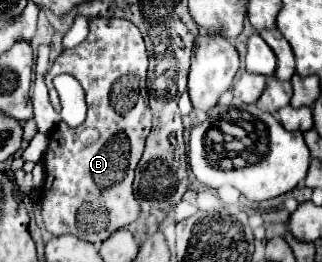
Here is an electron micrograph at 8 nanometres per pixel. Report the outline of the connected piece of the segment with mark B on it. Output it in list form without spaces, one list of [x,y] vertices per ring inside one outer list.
[[[91,18],[89,20],[89,36],[75,48],[63,50],[49,72],[45,74],[45,84],[49,88],[49,98],[55,110],[61,110],[57,90],[53,86],[53,78],[57,74],[75,76],[87,98],[87,118],[81,126],[71,128],[63,120],[49,134],[49,146],[43,156],[45,166],[45,182],[41,190],[41,214],[45,228],[53,236],[73,234],[85,238],[91,244],[101,244],[115,230],[129,226],[139,216],[139,202],[133,194],[133,170],[143,154],[145,138],[151,130],[151,108],[147,102],[147,48],[143,36],[135,24],[121,18]]]

